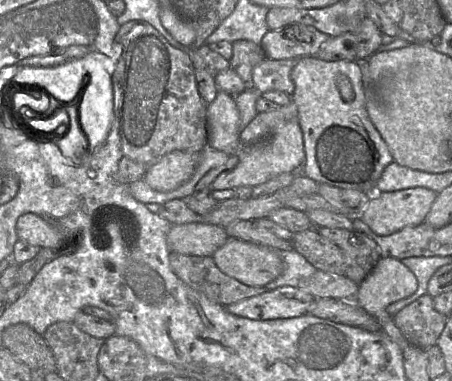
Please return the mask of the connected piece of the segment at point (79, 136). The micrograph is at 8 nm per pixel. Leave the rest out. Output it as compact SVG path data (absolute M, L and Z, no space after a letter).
M85 75L81 81L78 96L70 103L64 103L56 99L51 94L48 95L51 106L54 106L54 110L58 108L66 109L69 115L69 128L65 134L59 134L56 137L42 137L48 140L55 140L61 153L74 165L80 165L84 163L84 157L89 153L89 146L87 137L80 127L78 120L77 101L87 86L90 84L90 76Z

